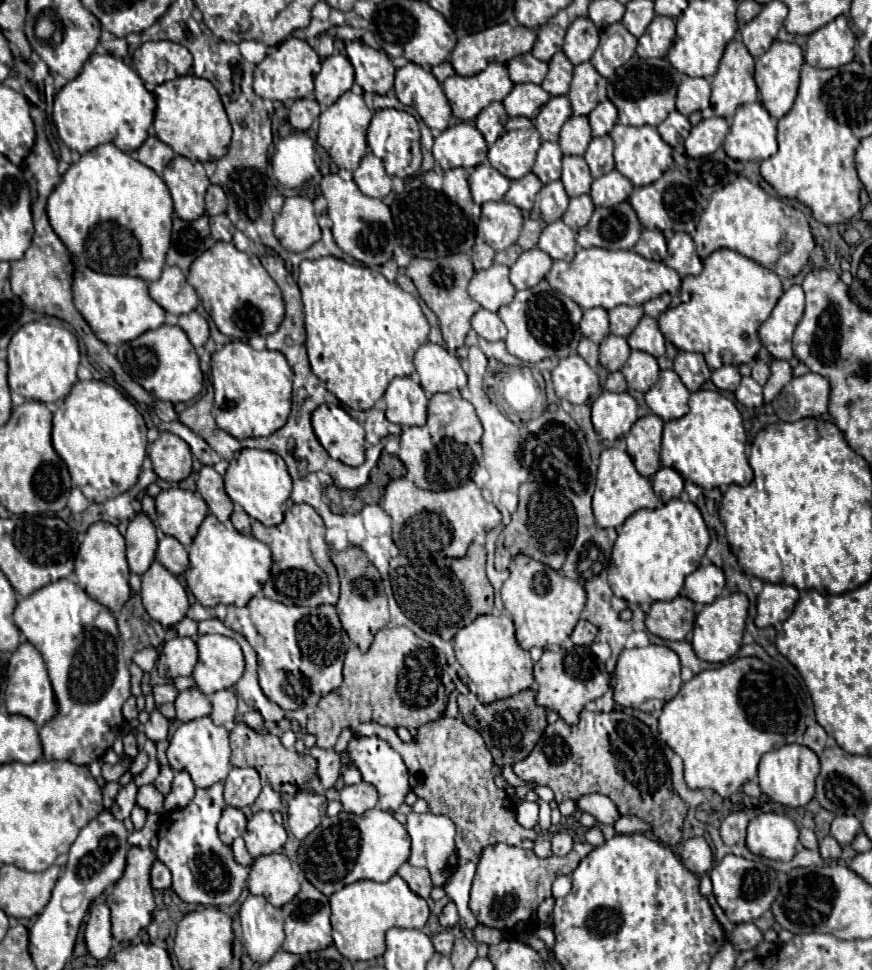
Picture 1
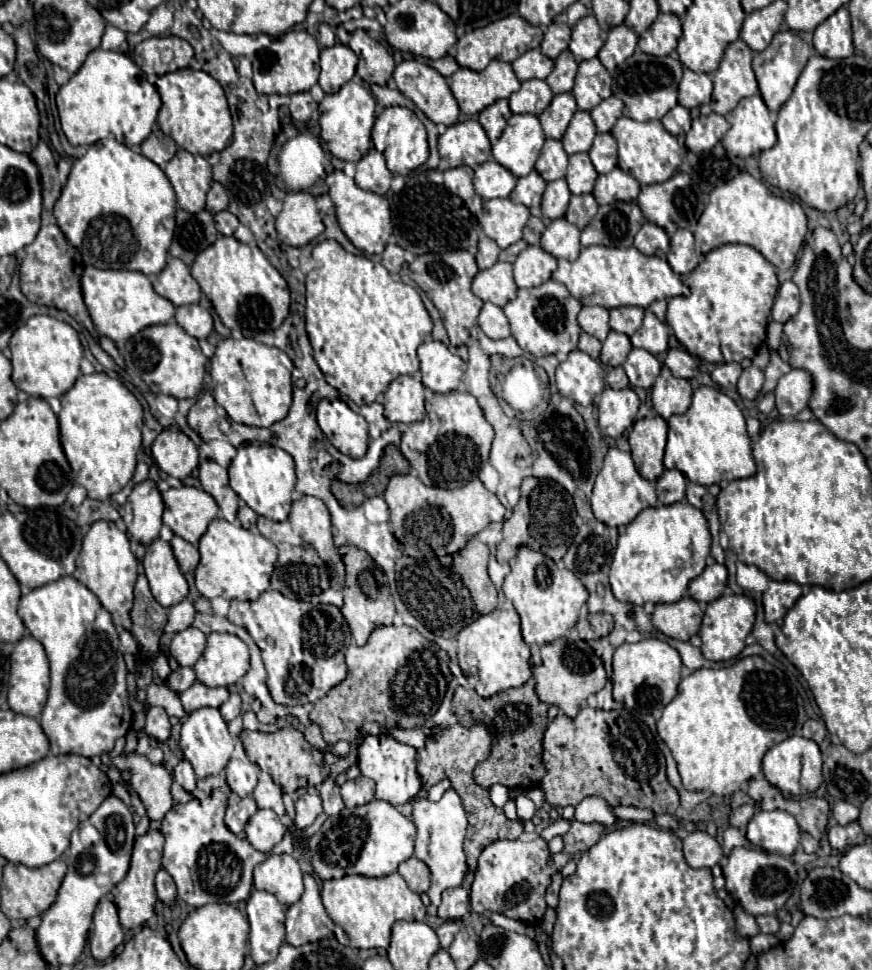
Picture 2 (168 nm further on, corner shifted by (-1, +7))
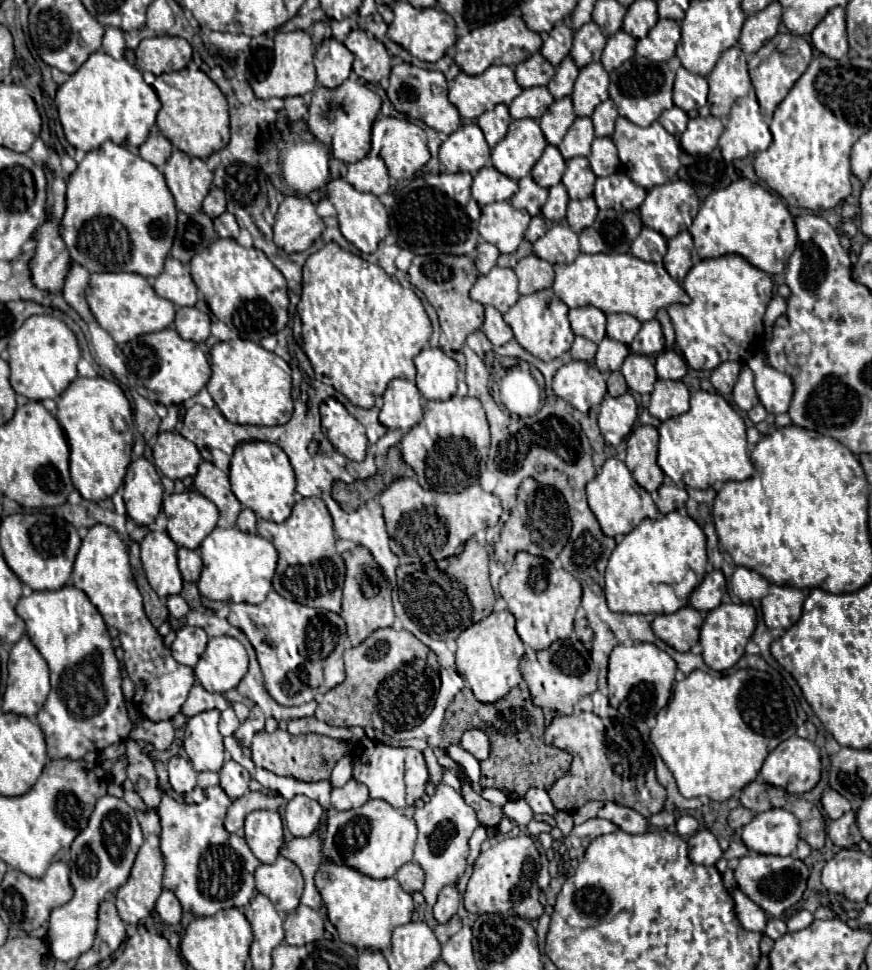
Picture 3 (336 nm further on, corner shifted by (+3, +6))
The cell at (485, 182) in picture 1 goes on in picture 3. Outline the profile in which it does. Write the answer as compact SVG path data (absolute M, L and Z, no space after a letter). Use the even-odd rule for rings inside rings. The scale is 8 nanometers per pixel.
M483 167L471 187L471 195L479 203L479 207L497 203L497 201L507 201L517 193L517 181L509 179L507 175L499 173L495 167Z

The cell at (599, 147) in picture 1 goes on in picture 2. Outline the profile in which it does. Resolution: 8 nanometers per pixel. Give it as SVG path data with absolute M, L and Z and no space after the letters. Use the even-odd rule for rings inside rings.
M609 132L597 134L595 142L589 150L589 158L599 174L611 172L617 166L617 142L615 142L613 134L609 134Z

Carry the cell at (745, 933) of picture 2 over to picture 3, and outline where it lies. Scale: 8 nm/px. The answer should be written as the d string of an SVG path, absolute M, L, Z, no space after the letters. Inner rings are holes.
M741 889L733 891L733 901L735 901L737 917L745 929L749 929L749 931L763 931L765 929L767 913L757 903L749 901L749 897L745 897L745 893L741 893Z

